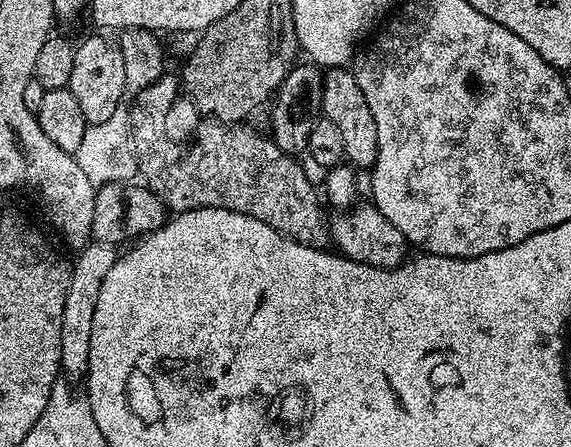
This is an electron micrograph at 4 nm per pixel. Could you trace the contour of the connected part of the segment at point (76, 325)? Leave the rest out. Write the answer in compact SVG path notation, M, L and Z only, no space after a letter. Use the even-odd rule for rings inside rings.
M100 238L86 243L85 247L76 253L77 261L72 261L71 290L67 290L67 306L63 306L63 334L61 335L60 371L70 381L84 377L89 371L91 358L91 334L95 322L95 306L99 302L99 286L103 286L103 278L107 278L107 270L117 261L118 249L113 249L112 243Z

